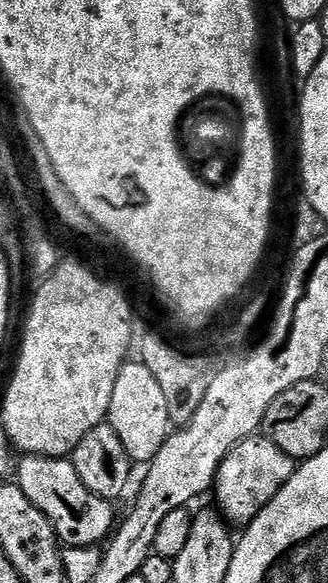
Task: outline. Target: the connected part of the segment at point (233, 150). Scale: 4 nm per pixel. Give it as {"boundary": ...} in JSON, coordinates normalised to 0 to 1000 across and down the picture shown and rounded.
{"boundary":[[[640,153],[640,160],[604,160],[530,208],[530,249],[543,249],[543,269],[567,276],[567,290],[591,297],[591,310],[616,310],[628,324],[689,324],[726,297],[738,297],[738,276],[750,276],[750,249],[738,249],[738,228],[750,228],[750,194],[726,173],[701,173],[689,160]]]}

